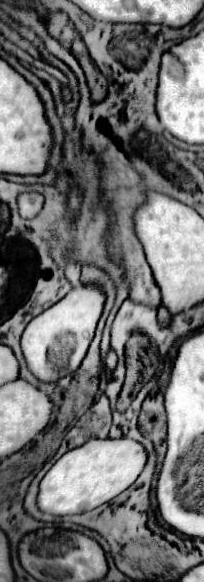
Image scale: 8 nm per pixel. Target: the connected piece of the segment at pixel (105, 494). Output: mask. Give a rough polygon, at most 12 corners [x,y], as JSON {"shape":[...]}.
{"shape":[[87,440],[39,482],[51,516],[93,510],[131,486],[139,442]]}

